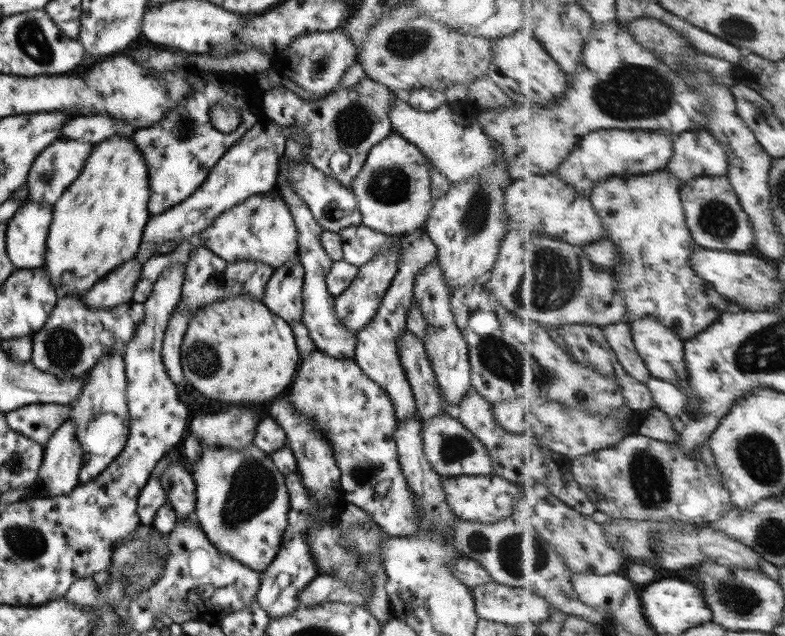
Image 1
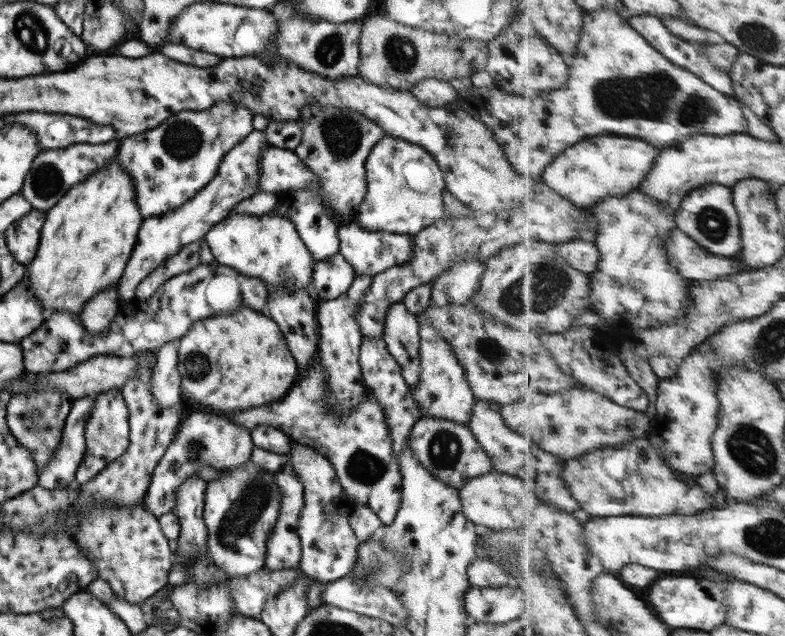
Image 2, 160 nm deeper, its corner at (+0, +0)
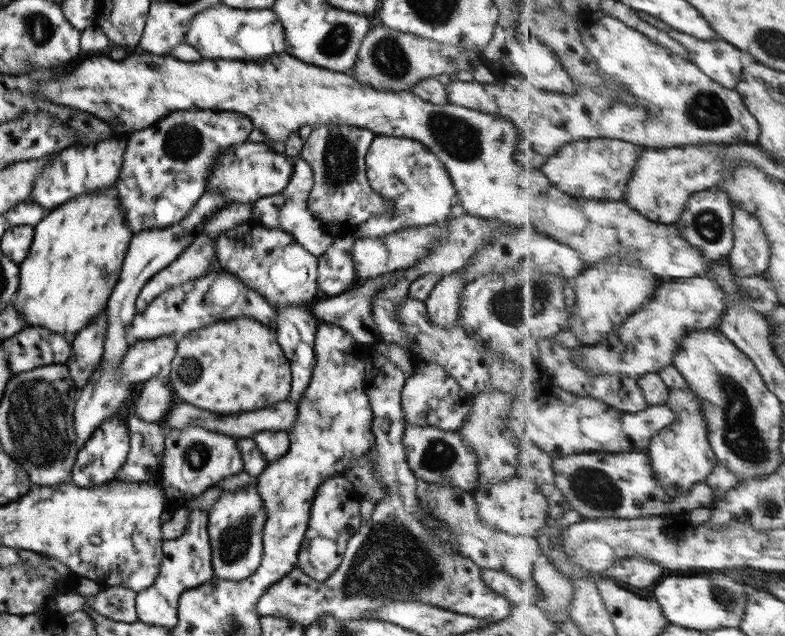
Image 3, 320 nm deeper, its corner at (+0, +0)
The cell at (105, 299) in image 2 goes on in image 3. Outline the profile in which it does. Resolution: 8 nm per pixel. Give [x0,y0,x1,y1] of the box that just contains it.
[65,310,106,390]

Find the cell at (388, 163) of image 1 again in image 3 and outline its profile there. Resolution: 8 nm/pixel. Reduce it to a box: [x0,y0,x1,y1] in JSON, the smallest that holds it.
[356,135,457,238]

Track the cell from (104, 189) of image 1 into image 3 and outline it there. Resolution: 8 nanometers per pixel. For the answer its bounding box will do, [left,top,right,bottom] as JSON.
[12,185,134,341]

